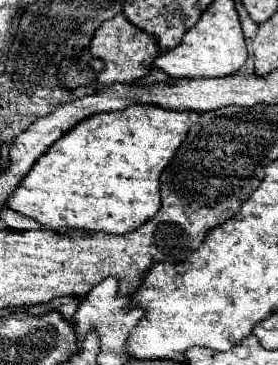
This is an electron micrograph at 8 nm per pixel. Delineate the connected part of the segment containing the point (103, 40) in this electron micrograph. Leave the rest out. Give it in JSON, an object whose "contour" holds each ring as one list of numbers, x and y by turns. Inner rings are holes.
{"contour":[[116,16,108,22,104,22,92,42,90,42,90,54,94,58,100,58,104,62,104,70,96,74,98,86,114,86,114,84,134,84,138,78,146,76,152,68,156,56,158,56,158,42,148,32,138,30,132,26,124,16]]}

